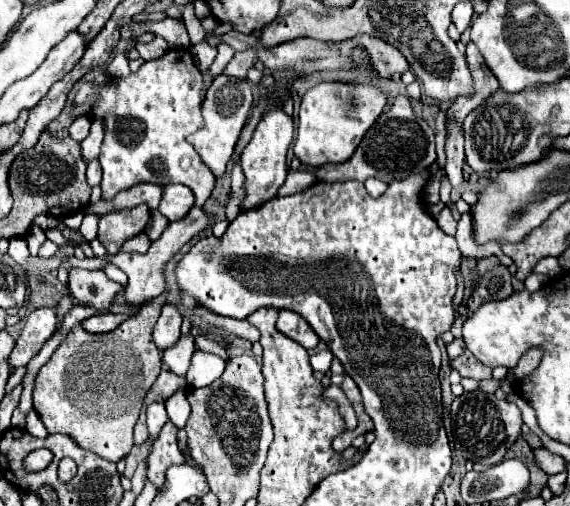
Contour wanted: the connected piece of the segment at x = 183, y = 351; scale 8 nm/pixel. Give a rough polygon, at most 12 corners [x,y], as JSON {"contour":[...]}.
{"contour":[[193,334],[163,352],[163,364],[185,376],[195,352]]}

